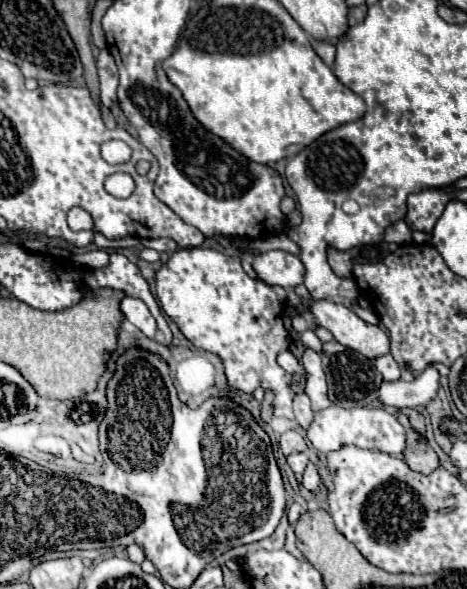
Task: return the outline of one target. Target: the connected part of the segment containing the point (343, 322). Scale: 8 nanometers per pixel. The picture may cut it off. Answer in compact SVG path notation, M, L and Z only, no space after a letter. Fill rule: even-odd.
M311 299L311 303L303 303L301 307L303 307L303 311L292 319L292 329L295 329L297 333L303 333L305 329L325 327L325 329L329 329L333 333L333 337L341 345L345 345L345 347L349 347L349 349L353 349L353 351L357 351L357 353L361 353L361 355L365 355L369 359L389 353L389 337L387 337L387 333L379 325L369 325L363 319L359 319L349 307L333 303L333 301L325 301L325 299L321 299L321 301Z

